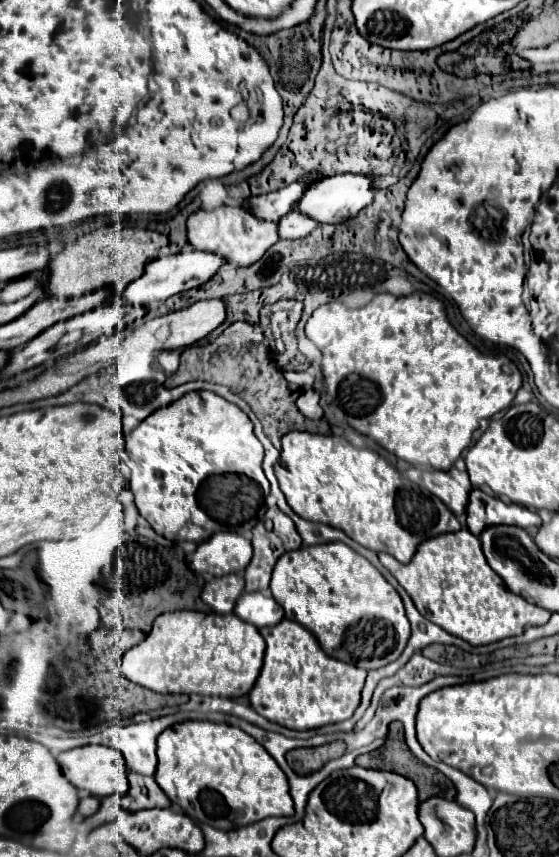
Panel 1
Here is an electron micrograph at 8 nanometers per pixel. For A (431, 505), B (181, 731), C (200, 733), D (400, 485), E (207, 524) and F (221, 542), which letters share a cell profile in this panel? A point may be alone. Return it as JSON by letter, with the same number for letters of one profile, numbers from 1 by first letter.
{"A":1,"B":2,"C":2,"D":1,"E":3,"F":4}

